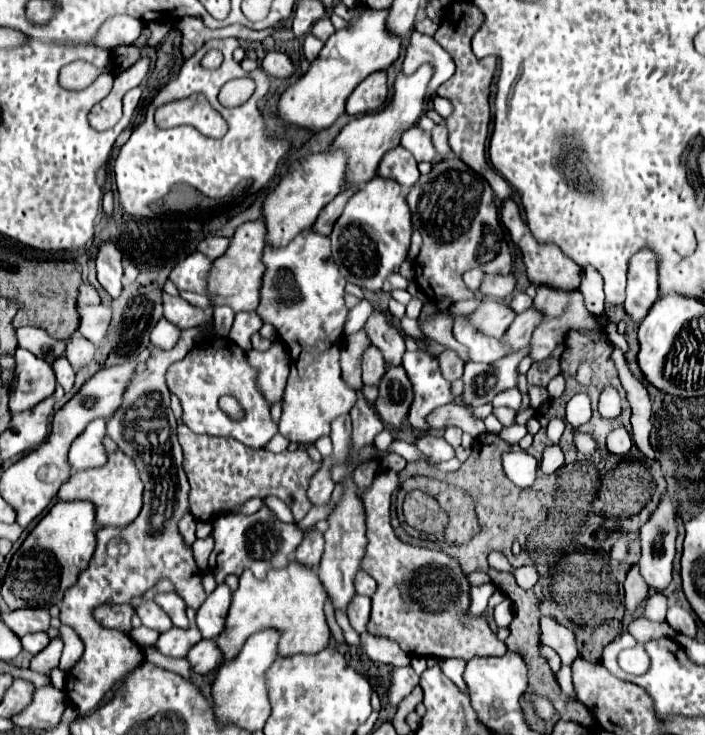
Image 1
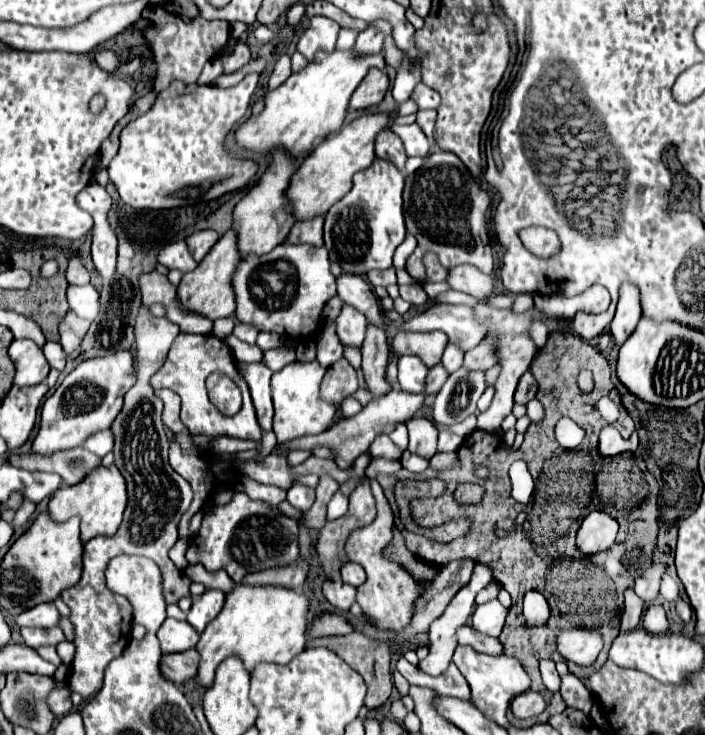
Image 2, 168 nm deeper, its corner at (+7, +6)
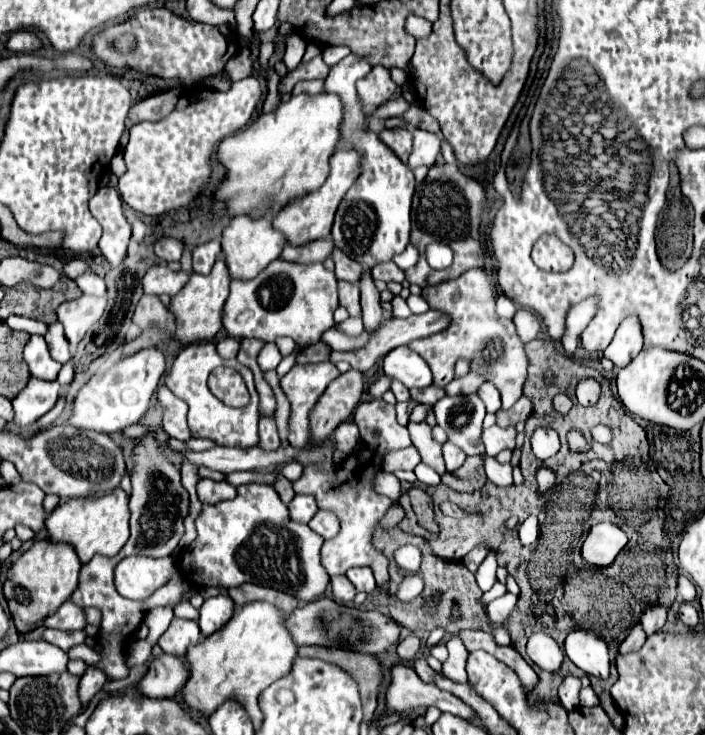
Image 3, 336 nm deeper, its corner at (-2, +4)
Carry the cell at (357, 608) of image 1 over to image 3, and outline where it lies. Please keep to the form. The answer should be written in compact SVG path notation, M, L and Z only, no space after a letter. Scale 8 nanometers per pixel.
M335 576L331 578L331 586L333 586L333 600L345 606L351 606L357 590L355 586L349 582L347 576Z

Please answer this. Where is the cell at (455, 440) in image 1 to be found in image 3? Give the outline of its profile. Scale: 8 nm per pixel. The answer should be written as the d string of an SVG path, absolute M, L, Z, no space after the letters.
M445 442L443 444L443 458L445 458L445 464L447 464L447 472L455 472L463 464L465 454L453 442Z

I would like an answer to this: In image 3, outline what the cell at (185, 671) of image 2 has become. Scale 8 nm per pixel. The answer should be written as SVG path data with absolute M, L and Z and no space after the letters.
M161 654L141 680L141 692L151 698L175 698L189 676L191 668L185 656Z

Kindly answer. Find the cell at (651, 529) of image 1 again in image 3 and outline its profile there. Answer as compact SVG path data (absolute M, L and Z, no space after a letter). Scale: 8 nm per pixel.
M651 606L643 612L641 616L641 624L643 624L643 630L647 636L659 632L663 628L663 624L667 622L667 608L661 608L661 606Z

